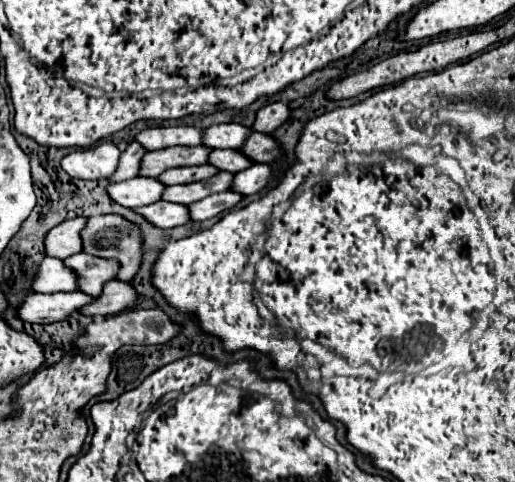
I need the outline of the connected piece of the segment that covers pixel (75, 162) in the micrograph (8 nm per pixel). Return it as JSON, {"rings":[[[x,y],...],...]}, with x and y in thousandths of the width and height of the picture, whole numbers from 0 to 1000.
{"rings":[[[194,297],[163,313],[132,317],[117,342],[148,371],[206,371],[225,355],[233,313],[221,297]]]}

